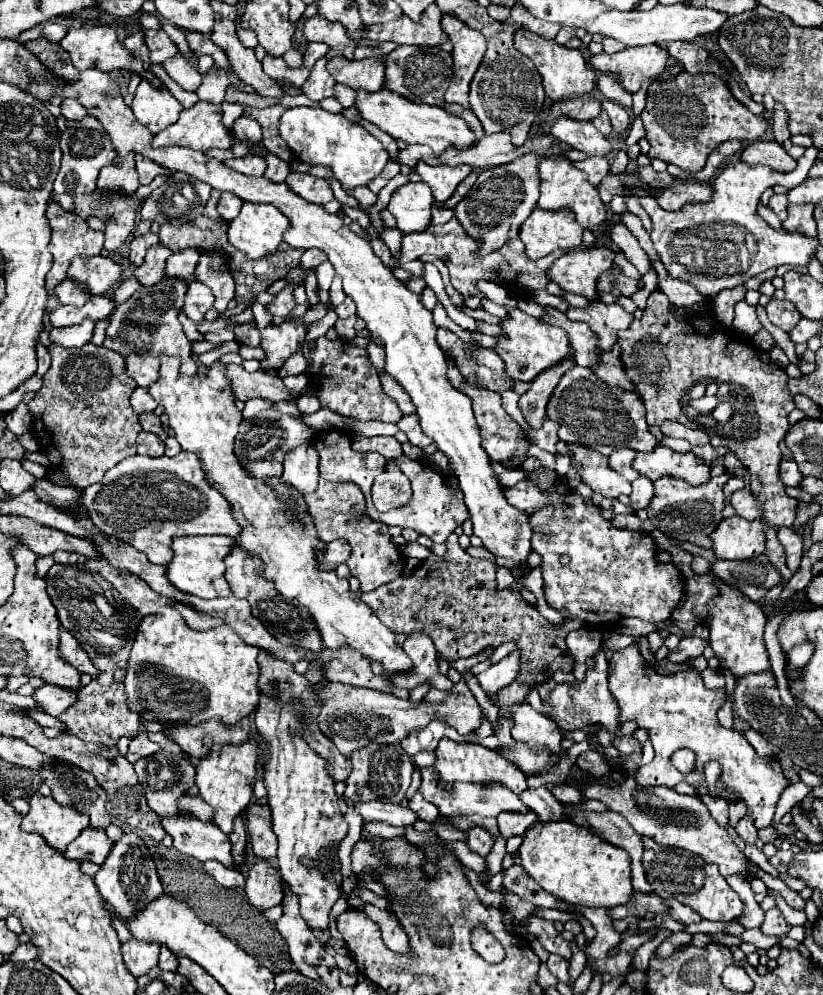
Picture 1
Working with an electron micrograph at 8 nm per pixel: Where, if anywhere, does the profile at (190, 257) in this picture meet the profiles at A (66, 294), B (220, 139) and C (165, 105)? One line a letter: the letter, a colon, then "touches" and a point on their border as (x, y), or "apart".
A: apart
B: apart
C: apart

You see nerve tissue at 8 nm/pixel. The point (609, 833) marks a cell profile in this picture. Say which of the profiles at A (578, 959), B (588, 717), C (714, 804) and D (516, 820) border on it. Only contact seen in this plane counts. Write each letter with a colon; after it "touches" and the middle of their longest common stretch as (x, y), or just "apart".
A: apart
B: apart
C: apart
D: apart

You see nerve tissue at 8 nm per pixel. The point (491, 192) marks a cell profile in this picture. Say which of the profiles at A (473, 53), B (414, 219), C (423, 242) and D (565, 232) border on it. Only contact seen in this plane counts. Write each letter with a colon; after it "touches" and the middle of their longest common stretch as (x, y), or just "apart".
A: apart
B: apart
C: touches (478, 240)
D: touches (525, 220)

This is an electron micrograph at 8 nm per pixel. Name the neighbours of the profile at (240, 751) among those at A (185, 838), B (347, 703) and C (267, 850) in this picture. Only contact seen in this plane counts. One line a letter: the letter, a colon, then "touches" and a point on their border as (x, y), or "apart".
A: touches (219, 828)
B: apart
C: touches (247, 806)

